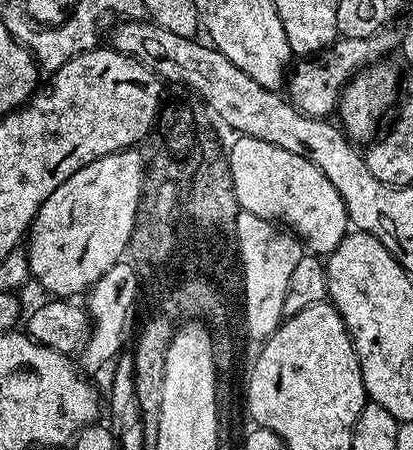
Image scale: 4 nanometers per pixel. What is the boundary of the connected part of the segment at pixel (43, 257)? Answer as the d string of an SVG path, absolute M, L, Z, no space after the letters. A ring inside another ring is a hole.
M126 149L116 151L110 155L99 157L91 161L91 165L83 165L35 213L33 224L27 232L27 254L29 257L30 276L42 287L49 291L53 297L77 297L77 294L88 292L107 269L111 269L116 263L122 262L125 246L131 239L132 231L135 229L137 211L145 187L145 159L140 155L140 150Z

